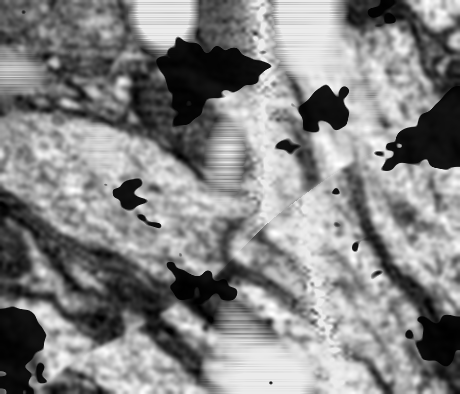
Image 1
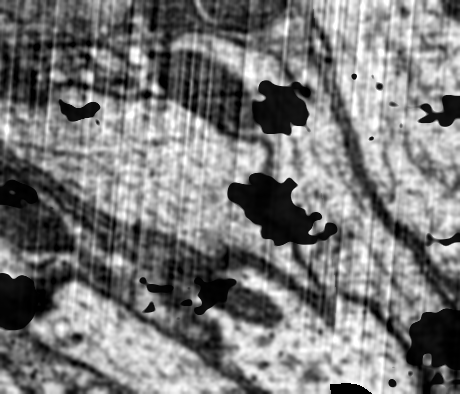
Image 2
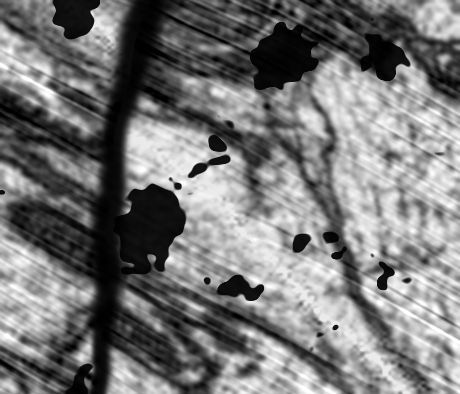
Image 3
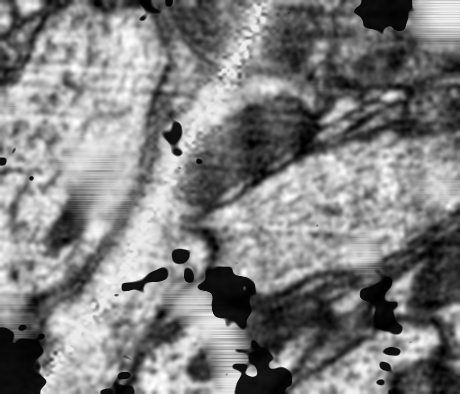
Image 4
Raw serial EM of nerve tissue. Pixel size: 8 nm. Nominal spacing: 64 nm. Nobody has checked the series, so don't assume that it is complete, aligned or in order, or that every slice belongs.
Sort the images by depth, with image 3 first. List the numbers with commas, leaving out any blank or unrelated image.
3, 2, 1, 4

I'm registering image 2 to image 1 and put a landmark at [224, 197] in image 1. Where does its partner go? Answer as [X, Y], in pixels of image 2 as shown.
[240, 151]

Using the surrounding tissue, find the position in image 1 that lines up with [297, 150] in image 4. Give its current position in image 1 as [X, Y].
[140, 124]

